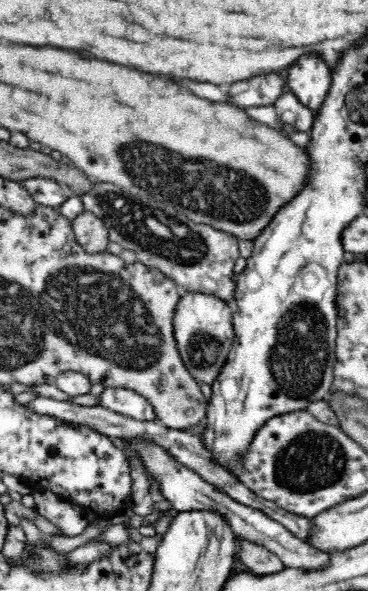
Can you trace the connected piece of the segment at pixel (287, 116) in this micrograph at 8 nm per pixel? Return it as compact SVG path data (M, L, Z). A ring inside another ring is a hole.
M294 92L280 96L274 106L281 123L291 126L293 131L309 133L316 112L300 101Z

